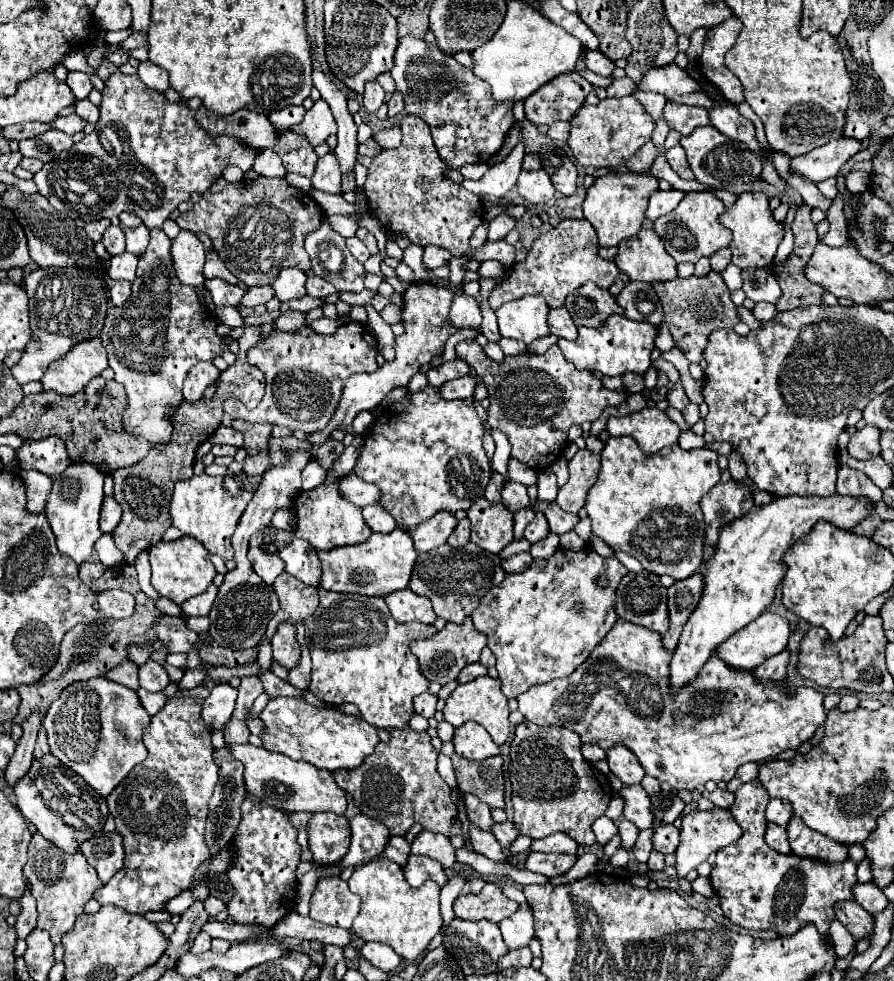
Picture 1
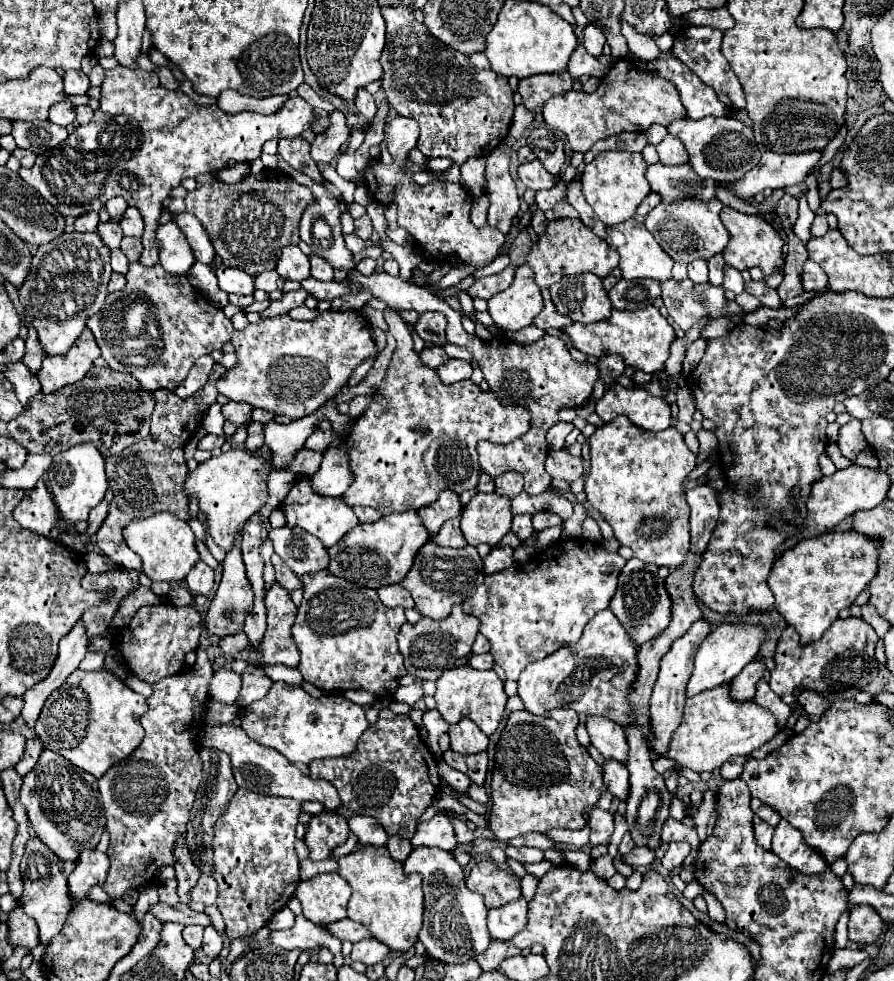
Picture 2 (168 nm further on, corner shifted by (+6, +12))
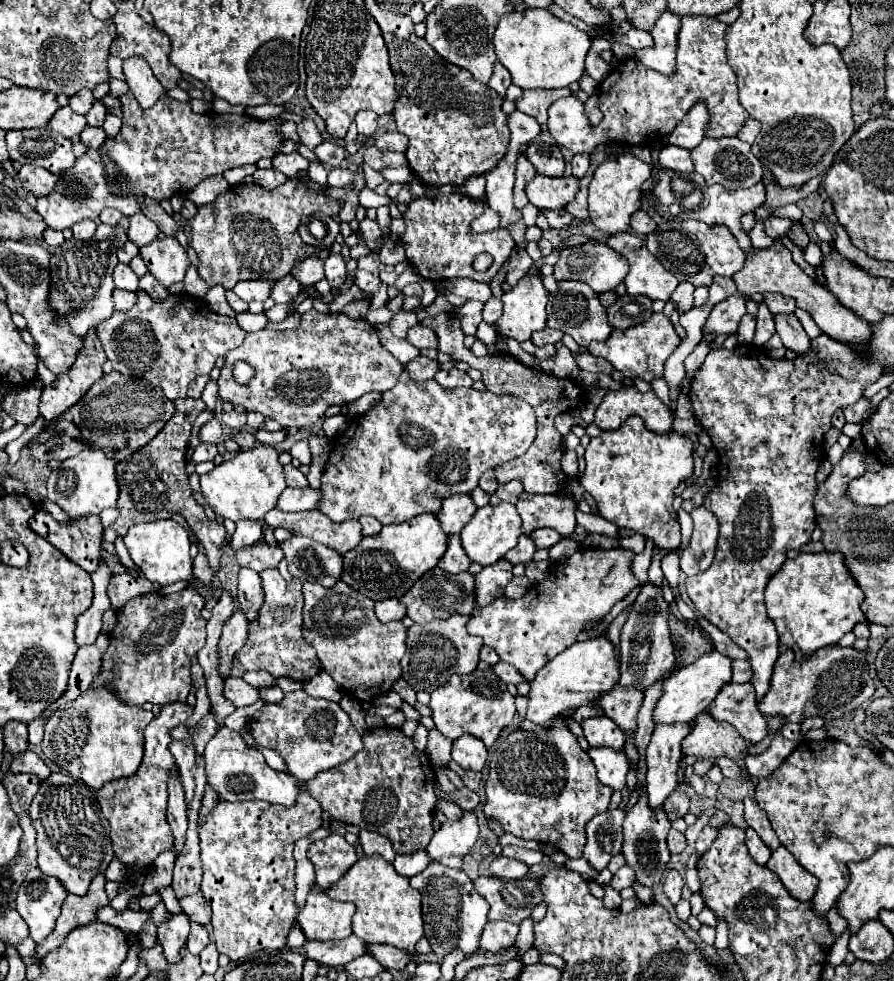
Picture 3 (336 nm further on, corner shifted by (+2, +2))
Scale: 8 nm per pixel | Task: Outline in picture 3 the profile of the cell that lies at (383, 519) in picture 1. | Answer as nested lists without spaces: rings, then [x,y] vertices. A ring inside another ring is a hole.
[[[362,516],[360,524],[362,524],[362,534],[364,536],[372,536],[372,534],[378,534],[382,530],[382,524],[372,516]]]

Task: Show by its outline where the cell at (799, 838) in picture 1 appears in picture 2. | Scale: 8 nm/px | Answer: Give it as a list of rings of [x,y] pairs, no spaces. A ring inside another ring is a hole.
[[[780,820],[780,824],[776,826],[772,852],[780,856],[780,860],[784,860],[788,866],[804,874],[818,874],[828,870],[824,856],[820,856],[820,852],[810,848],[804,842],[804,834],[792,824],[788,824],[788,820]]]

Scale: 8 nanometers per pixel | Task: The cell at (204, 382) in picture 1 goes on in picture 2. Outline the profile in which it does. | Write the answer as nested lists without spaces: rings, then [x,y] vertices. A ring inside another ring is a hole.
[[[202,356],[200,360],[196,360],[196,364],[188,372],[186,380],[174,390],[175,394],[178,394],[180,398],[190,398],[196,390],[200,390],[208,382],[212,366],[214,366],[214,358],[212,356]]]

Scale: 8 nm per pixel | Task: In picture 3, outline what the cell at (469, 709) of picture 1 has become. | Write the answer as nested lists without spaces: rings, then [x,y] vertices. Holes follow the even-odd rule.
[[[492,668],[486,670],[474,670],[466,676],[452,676],[444,686],[436,688],[430,700],[432,720],[436,728],[450,740],[460,738],[462,734],[470,734],[480,738],[486,748],[490,748],[500,732],[512,724],[516,708],[514,708],[514,696],[508,692],[506,682],[500,682],[500,678],[494,674]]]

